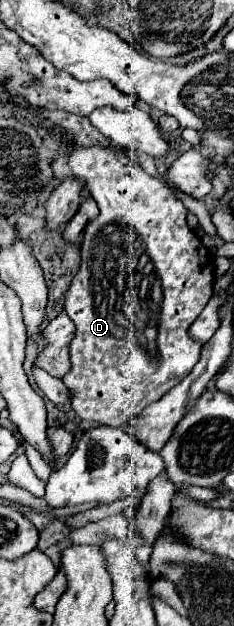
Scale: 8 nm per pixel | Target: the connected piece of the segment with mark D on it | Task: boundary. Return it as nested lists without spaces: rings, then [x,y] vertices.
[[[53,130],[53,134],[71,172],[85,178],[85,186],[89,186],[99,206],[99,216],[89,222],[89,230],[85,228],[81,268],[65,294],[63,310],[77,326],[77,332],[71,342],[71,370],[63,376],[63,382],[71,392],[71,406],[83,422],[125,430],[129,418],[157,402],[199,362],[203,344],[189,336],[189,326],[213,296],[215,264],[211,252],[189,230],[187,208],[173,196],[173,190],[137,168],[129,150],[115,154],[111,146],[75,148],[59,138],[59,130]]]

